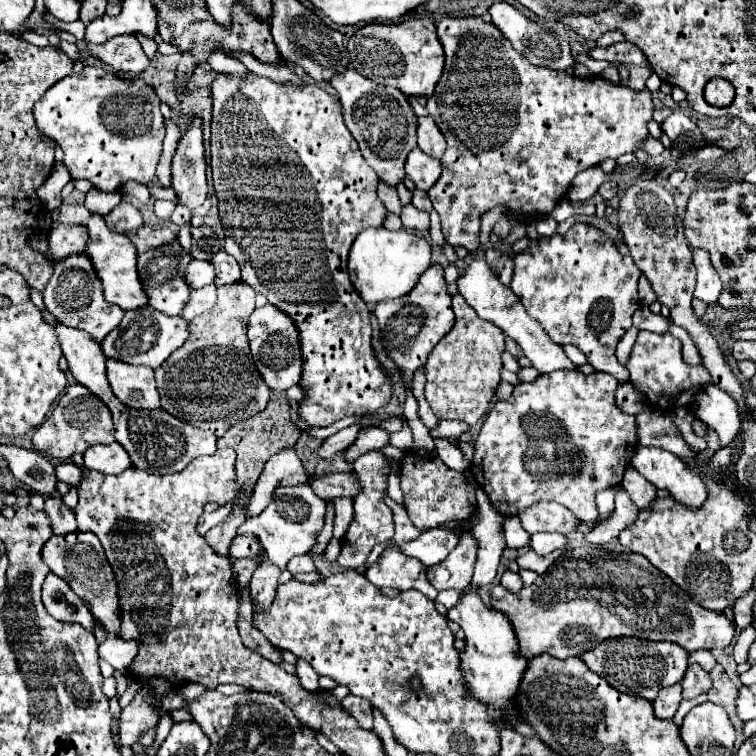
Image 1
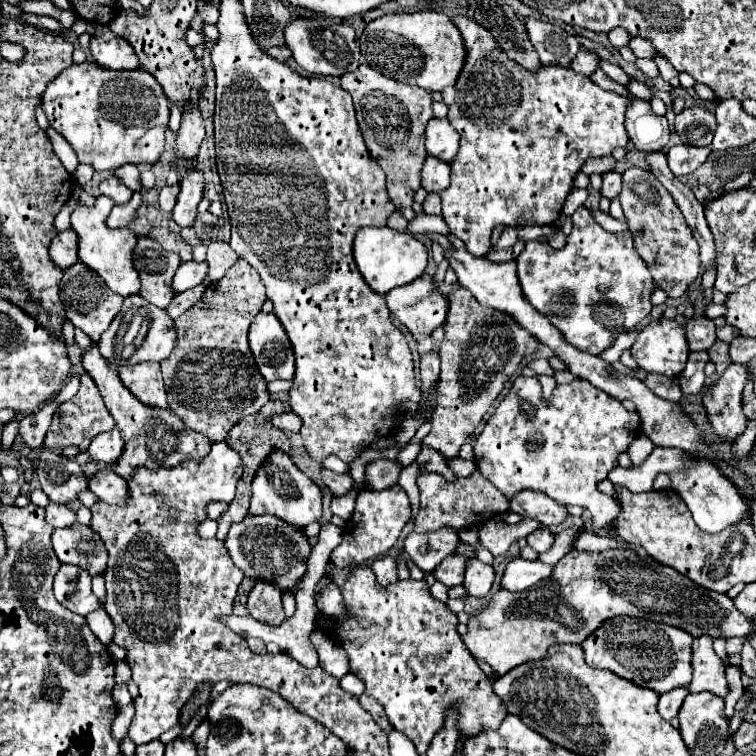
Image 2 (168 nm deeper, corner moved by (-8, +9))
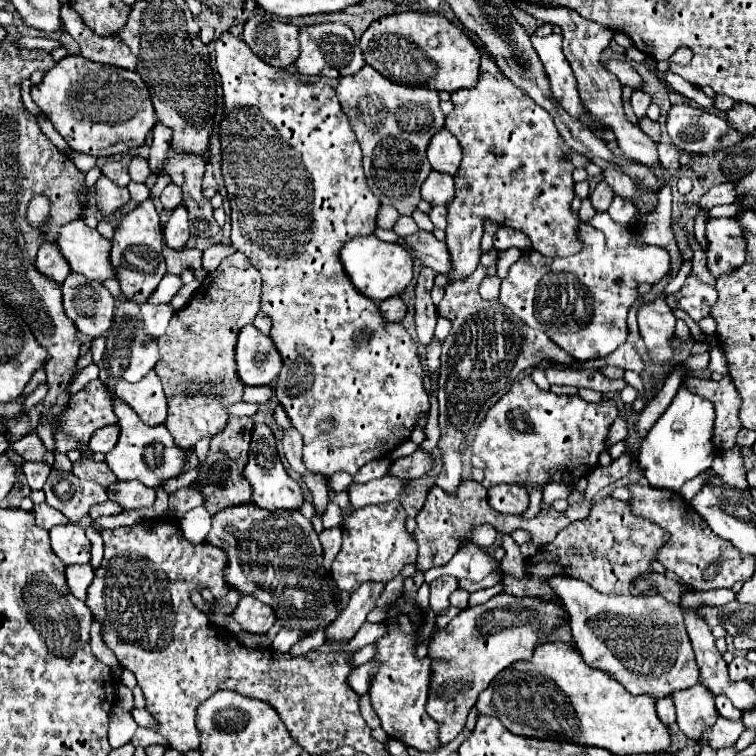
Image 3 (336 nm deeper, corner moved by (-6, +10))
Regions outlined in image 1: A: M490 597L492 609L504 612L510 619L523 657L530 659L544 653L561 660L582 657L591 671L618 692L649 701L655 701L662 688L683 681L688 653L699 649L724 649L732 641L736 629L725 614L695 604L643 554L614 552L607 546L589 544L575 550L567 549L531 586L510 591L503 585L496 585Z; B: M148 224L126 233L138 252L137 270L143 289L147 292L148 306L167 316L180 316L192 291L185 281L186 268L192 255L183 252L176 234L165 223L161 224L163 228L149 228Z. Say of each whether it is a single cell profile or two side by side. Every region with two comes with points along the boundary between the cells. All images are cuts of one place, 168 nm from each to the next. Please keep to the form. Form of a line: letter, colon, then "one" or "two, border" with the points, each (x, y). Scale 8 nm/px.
A: two, border (688, 652), (673, 641), (649, 640), (636, 636), (617, 636), (601, 641), (582, 656)
B: two, border (175, 240), (156, 246), (138, 253)

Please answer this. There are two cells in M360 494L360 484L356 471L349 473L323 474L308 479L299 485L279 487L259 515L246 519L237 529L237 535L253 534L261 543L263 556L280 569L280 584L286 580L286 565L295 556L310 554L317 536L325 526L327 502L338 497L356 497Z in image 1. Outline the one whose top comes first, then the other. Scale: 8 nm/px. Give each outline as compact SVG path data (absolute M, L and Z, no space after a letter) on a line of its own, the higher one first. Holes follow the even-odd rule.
M356 471L349 473L323 474L318 478L311 478L308 485L315 495L329 502L338 497L356 497L360 494L360 484Z
M308 483L279 487L259 515L246 519L237 529L237 535L253 534L261 543L263 556L280 569L280 584L286 580L286 565L295 556L310 554L317 536L325 526L327 501L322 500L310 488Z

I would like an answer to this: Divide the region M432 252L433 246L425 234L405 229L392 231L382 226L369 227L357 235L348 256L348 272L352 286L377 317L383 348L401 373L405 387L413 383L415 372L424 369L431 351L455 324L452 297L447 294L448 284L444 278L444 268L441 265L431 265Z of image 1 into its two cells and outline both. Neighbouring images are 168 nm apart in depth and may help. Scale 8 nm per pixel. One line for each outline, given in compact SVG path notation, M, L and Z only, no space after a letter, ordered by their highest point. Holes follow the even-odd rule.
M369 227L355 238L348 256L348 272L352 286L368 309L378 302L403 297L418 285L419 277L431 265L433 246L425 234L405 229L392 231L382 227Z
M441 265L429 266L410 294L380 301L371 309L379 323L383 348L401 373L405 387L413 383L415 372L424 369L431 351L455 324L452 297L447 294L443 269Z

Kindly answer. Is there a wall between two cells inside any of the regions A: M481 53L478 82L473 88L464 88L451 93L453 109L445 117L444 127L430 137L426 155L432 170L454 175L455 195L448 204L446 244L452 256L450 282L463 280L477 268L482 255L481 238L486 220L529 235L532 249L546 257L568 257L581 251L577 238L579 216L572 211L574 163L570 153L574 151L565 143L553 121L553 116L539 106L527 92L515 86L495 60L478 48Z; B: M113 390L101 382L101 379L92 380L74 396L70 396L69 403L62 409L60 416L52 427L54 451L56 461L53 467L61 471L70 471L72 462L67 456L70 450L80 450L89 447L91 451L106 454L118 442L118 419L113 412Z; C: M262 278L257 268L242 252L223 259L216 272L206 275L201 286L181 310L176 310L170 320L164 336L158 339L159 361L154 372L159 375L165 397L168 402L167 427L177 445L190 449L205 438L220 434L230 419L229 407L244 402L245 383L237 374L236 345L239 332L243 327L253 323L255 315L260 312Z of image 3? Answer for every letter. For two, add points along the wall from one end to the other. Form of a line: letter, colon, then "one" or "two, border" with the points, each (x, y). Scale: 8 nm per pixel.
A: two, border (444, 127), (456, 138), (461, 148), (460, 162), (454, 174)
B: two, border (116, 423), (97, 429), (91, 435), (88, 446)
C: one

